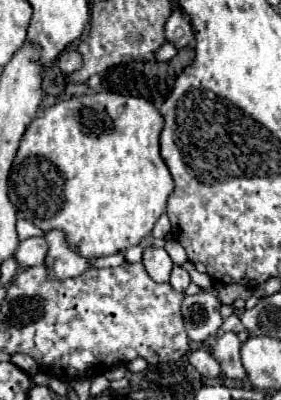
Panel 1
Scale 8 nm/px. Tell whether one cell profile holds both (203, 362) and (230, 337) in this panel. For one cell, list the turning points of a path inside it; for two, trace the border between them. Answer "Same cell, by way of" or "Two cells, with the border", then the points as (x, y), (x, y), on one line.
Two cells, with the border (210, 349), (212, 356), (220, 363), (220, 366), (222, 367), (223, 376)

